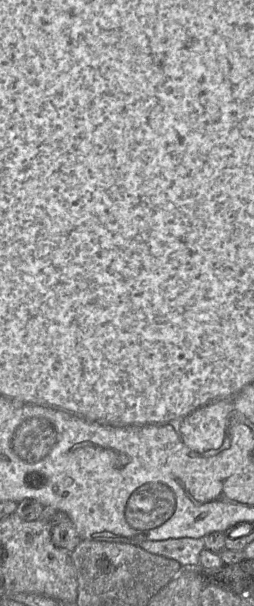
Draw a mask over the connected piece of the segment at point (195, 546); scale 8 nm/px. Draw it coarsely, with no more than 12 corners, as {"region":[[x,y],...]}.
{"region":[[202,538],[146,540],[144,550],[199,568]]}

